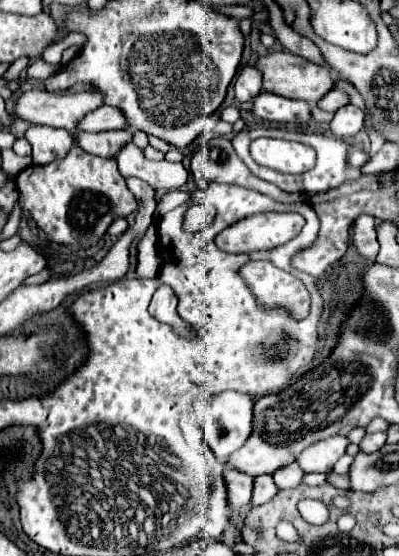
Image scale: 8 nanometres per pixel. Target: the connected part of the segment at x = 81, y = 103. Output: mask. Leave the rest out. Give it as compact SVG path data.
M76 85L76 89L64 89L64 93L32 89L32 91L26 91L20 95L16 113L32 125L48 125L48 127L62 127L62 129L74 131L84 115L96 111L102 105L104 105L104 97L102 97L102 93L96 93L96 89L92 89L92 85Z

